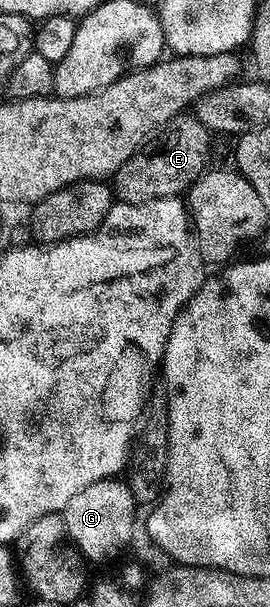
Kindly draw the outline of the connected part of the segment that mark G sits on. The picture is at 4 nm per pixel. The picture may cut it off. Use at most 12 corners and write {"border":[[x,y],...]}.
{"border":[[122,478],[97,480],[62,511],[88,561],[115,558],[139,505]]}

